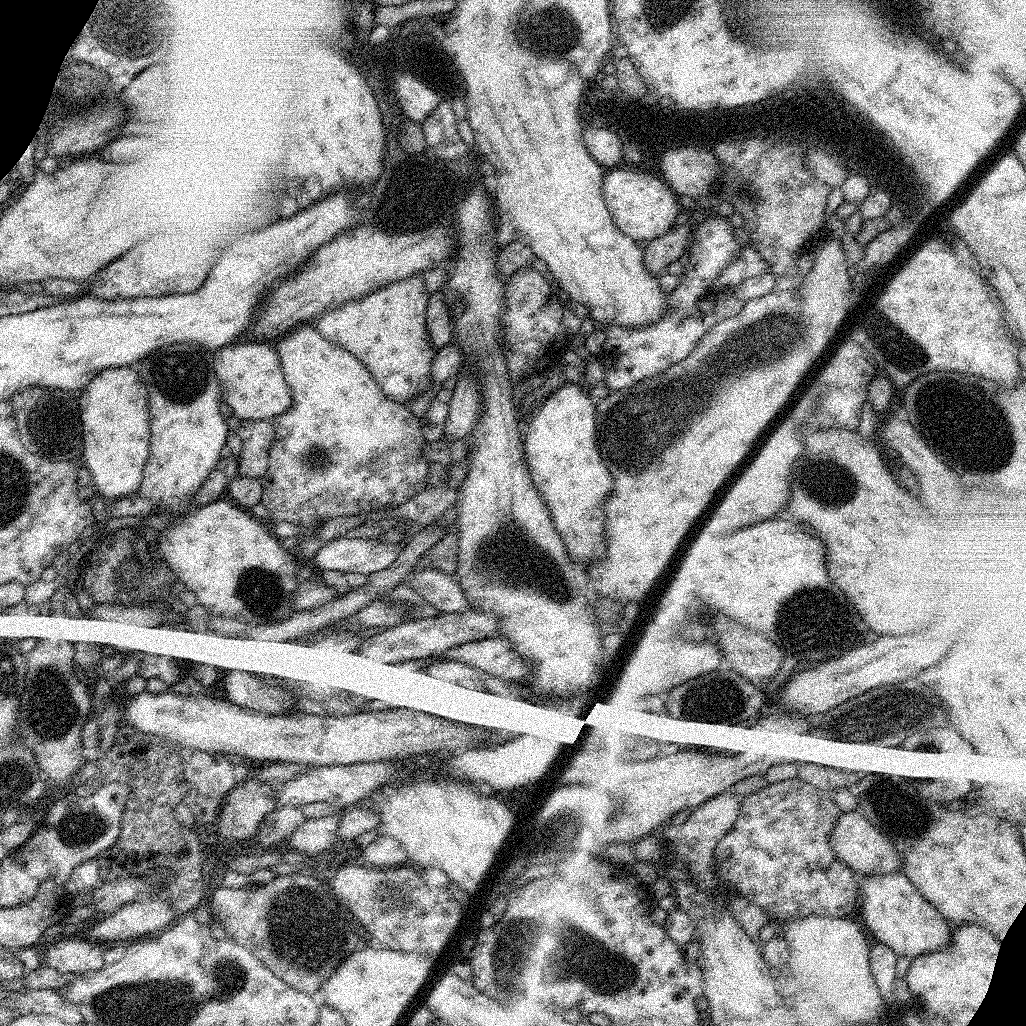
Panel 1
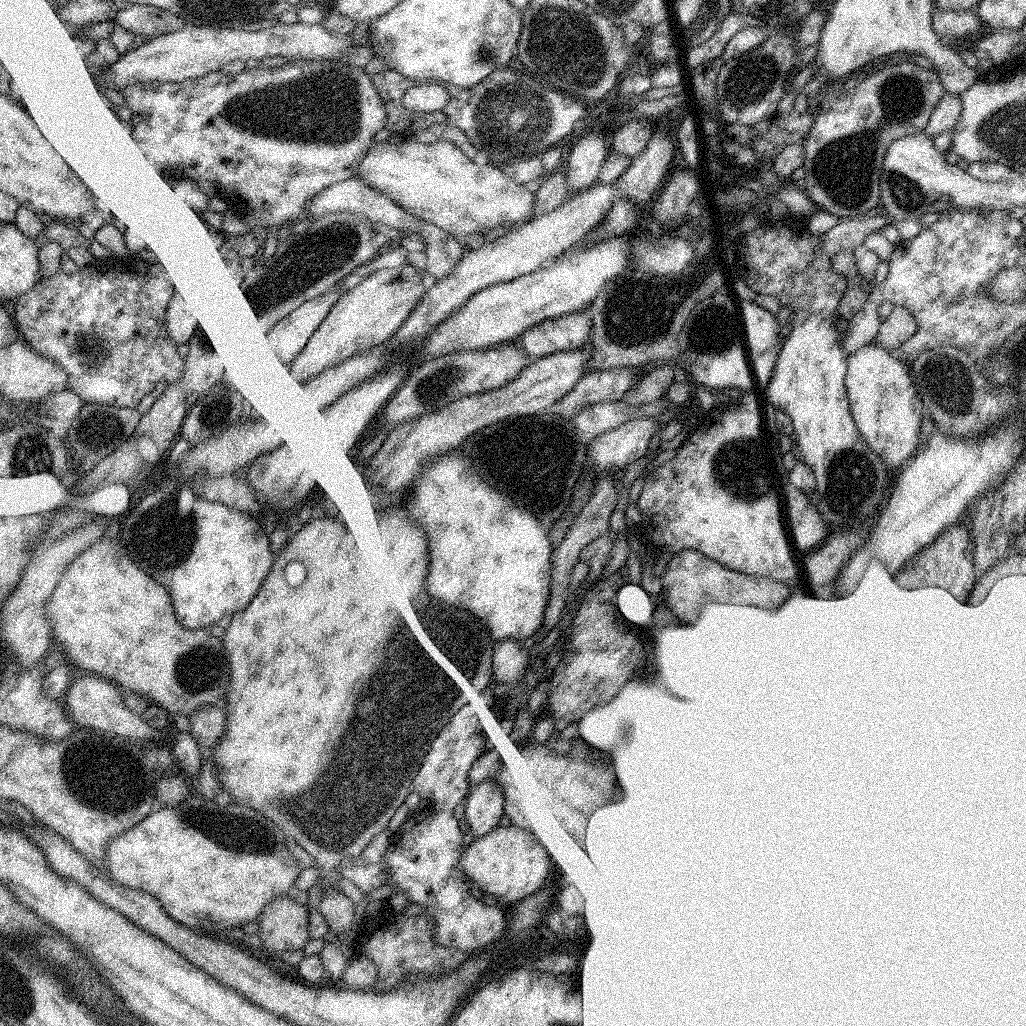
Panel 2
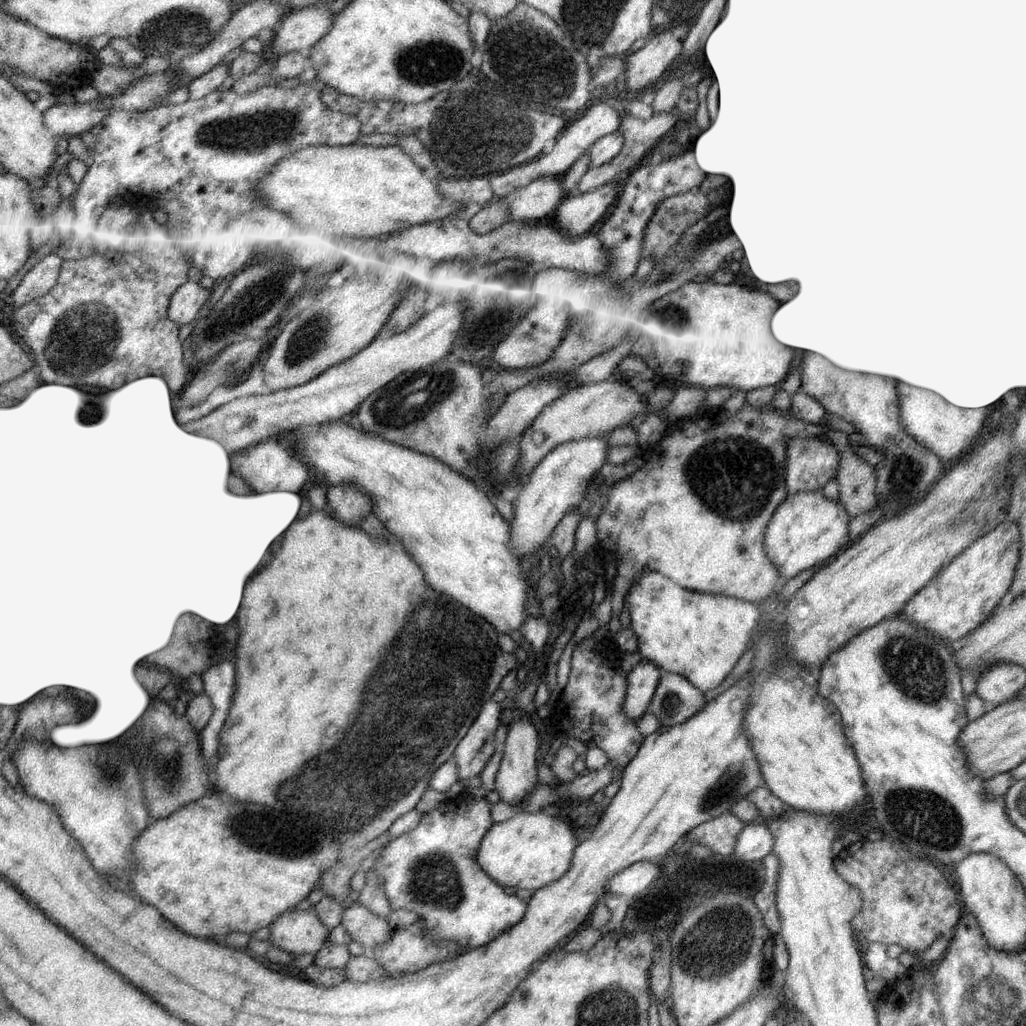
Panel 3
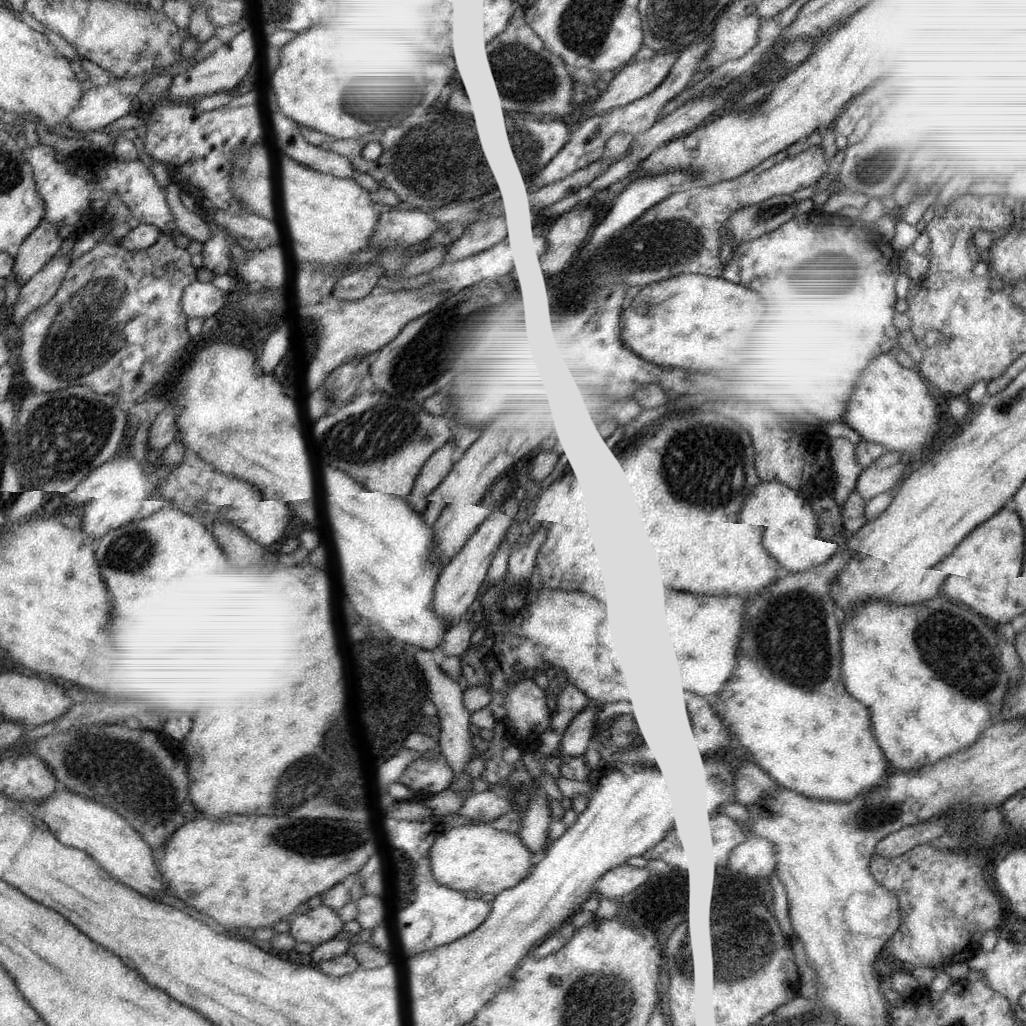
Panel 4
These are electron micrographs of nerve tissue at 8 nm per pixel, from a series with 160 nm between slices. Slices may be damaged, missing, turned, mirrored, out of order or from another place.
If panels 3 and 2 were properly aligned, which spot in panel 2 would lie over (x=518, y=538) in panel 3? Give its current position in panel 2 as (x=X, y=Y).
(x=533, y=526)

